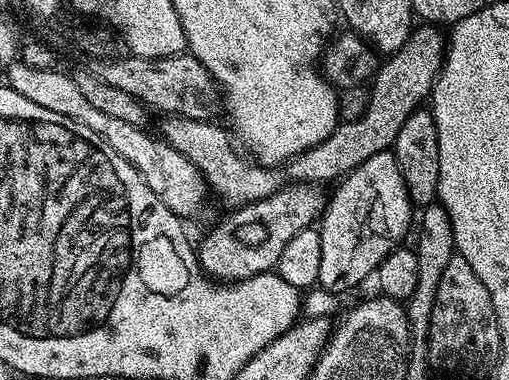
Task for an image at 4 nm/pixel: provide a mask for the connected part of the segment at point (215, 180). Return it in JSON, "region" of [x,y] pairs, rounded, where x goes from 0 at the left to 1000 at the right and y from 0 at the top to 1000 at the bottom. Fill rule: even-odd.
{"region":[[[326,305],[318,318],[324,321],[312,350],[326,379],[360,405],[375,429],[383,429],[383,439],[403,466],[405,489],[417,505],[420,497],[450,545],[491,539],[525,524],[542,497],[552,495],[556,476],[554,468],[544,468],[546,447],[505,432],[479,400],[466,403],[460,353],[440,326],[434,332],[428,324],[336,305]]]}

